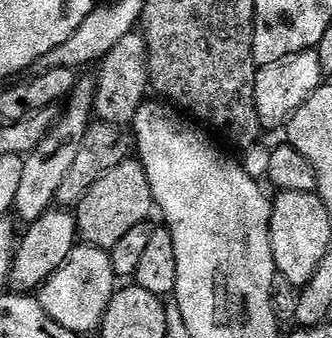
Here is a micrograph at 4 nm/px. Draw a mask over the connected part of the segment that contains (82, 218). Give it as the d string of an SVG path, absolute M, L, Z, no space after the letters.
M126 160L107 172L107 176L99 179L95 188L83 196L75 208L77 233L84 245L110 251L115 244L119 244L119 240L123 240L124 234L135 228L135 224L149 222L149 213L154 213L154 210L155 203L147 172L141 167L140 161Z

